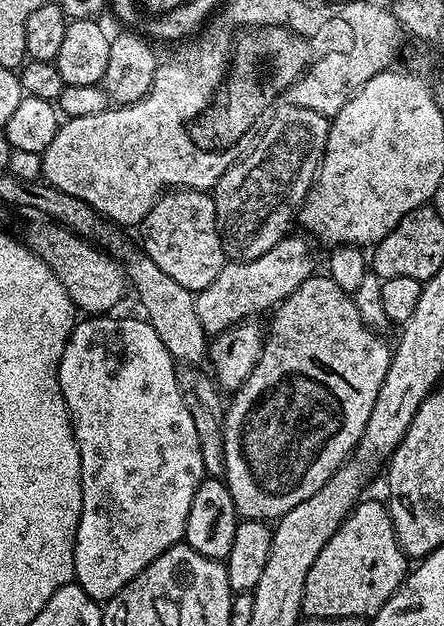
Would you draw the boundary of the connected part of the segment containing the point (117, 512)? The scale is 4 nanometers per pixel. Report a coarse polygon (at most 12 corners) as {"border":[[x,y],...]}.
{"border":[[84,317],[58,381],[75,582],[107,601],[206,478],[147,318]]}

